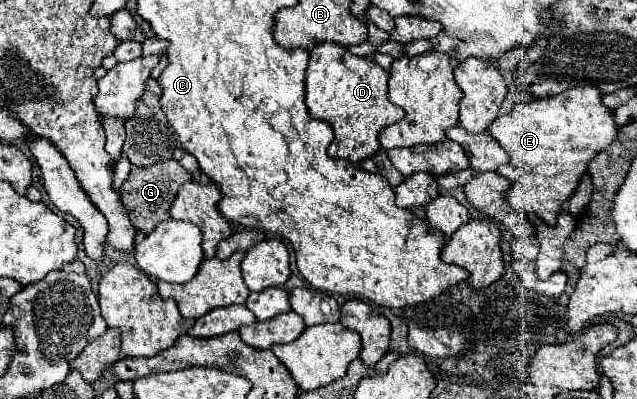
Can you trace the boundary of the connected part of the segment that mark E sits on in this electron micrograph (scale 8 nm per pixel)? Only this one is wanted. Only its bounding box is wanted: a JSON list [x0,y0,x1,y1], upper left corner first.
[488,86,618,226]

